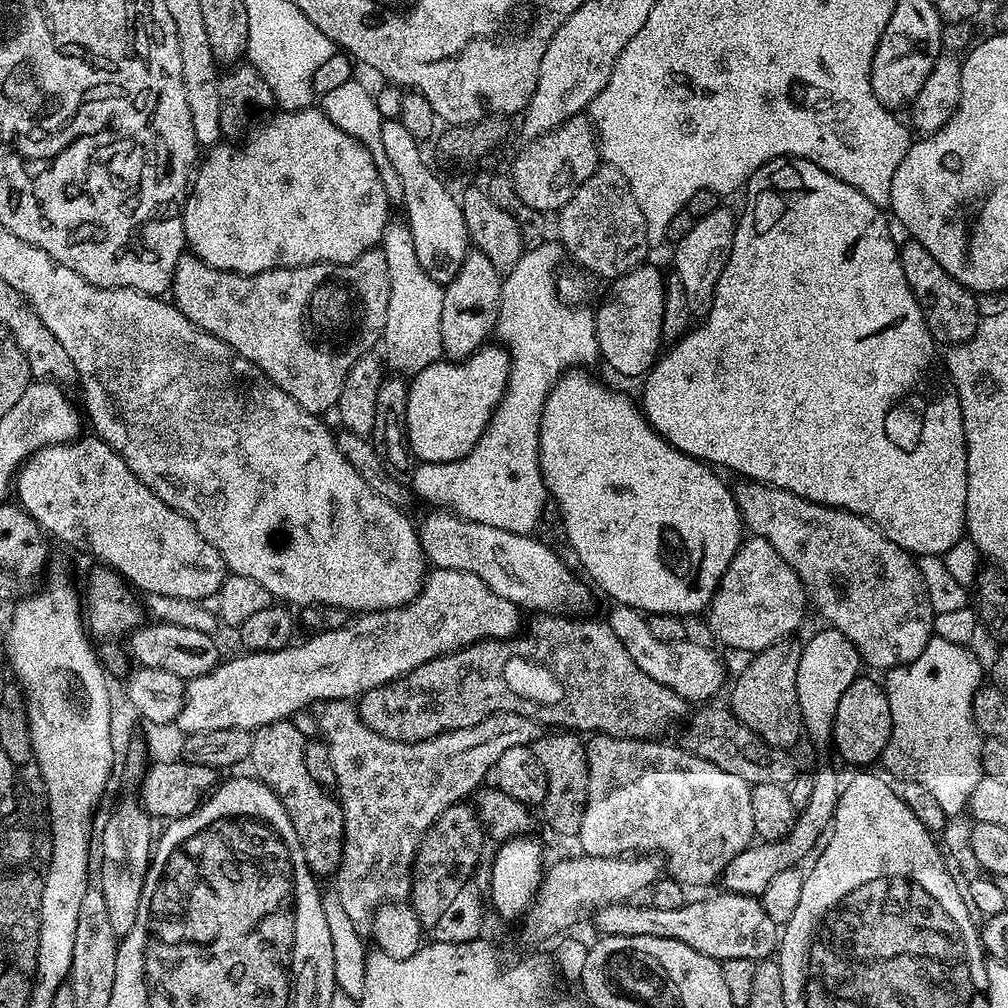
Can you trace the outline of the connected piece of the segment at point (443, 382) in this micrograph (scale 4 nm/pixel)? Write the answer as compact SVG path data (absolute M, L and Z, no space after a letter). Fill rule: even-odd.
M482 347L473 356L459 362L431 364L411 377L406 402L406 426L408 427L408 447L417 461L425 464L453 464L454 461L470 454L478 438L482 438L493 410L504 397L510 371L507 352L503 347L492 347Z

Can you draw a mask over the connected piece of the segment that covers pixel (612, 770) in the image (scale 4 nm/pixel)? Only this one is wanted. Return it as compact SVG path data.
M599 734L593 735L587 741L586 751L588 754L588 797L586 798L586 806L584 807L584 814L582 816L582 826L578 833L578 841L580 840L579 851L585 856L630 856L633 854L655 854L657 857L662 858L663 863L666 865L666 872L673 876L680 884L689 884L692 888L704 888L707 884L712 884L721 879L726 870L726 866L730 866L730 862L738 854L742 854L742 850L746 850L749 844L757 839L756 831L754 830L754 806L750 806L750 798L752 797L752 785L748 781L738 778L738 774L730 774L730 770L722 770L722 766L718 766L709 760L703 760L694 755L693 752L688 751L683 746L675 748L672 744L664 744L668 742L661 742L660 740L627 740L626 738L614 738L613 736L602 736Z

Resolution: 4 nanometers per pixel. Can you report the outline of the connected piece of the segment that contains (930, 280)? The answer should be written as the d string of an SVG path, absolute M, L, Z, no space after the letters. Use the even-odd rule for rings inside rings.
M911 238L905 239L899 245L902 274L906 274L906 282L914 298L919 302L924 315L926 326L930 330L933 340L944 346L965 344L976 332L982 319L982 311L976 305L977 297L963 288L942 266L938 266L938 258L922 246L922 242ZM944 343L944 344L943 344Z

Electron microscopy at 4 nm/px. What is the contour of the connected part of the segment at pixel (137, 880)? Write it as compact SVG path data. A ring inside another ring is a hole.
M135 801L126 802L111 814L100 836L102 860L98 887L102 890L102 896L105 899L110 926L113 927L118 938L130 932L137 917L138 902L154 846L151 823L153 824L151 816Z

